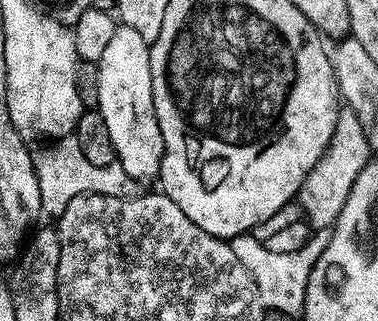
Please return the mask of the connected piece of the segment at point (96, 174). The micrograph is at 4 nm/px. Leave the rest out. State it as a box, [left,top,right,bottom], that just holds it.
[33,135,128,219]

